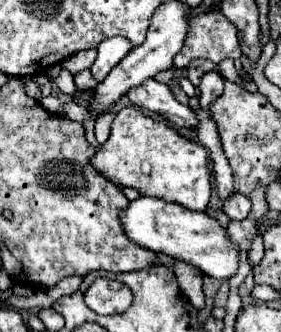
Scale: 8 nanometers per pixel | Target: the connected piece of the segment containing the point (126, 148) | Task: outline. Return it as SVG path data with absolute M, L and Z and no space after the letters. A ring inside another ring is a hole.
M123 107L115 115L111 137L97 149L91 163L109 177L109 181L133 187L141 195L153 195L195 211L207 209L211 197L211 171L203 145L181 137L167 123L143 115L137 107Z

